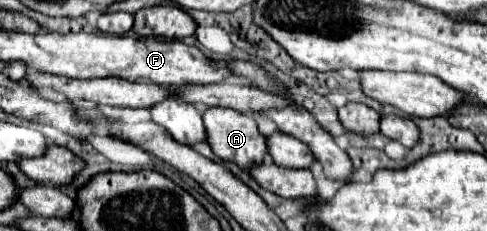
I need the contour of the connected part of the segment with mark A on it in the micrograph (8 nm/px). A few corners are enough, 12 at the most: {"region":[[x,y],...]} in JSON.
{"region":[[208,108],[204,126],[218,158],[242,170],[262,164],[268,140],[230,108]]}

